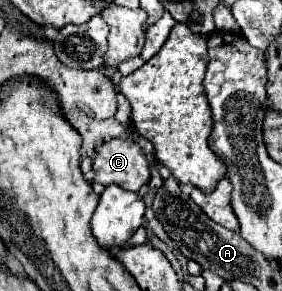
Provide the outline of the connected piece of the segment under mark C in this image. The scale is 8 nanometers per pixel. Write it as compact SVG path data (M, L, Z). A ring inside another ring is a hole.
M106 140L94 154L94 182L102 186L118 184L138 192L150 180L150 170L142 148L134 140Z

